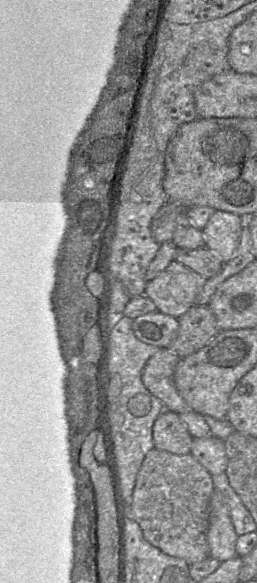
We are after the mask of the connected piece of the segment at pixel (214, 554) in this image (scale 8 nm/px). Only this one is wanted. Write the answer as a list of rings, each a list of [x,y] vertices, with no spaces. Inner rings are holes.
[[[215,489],[210,502],[208,544],[210,557],[220,562],[237,557],[236,541],[238,535],[230,517],[227,498]]]

